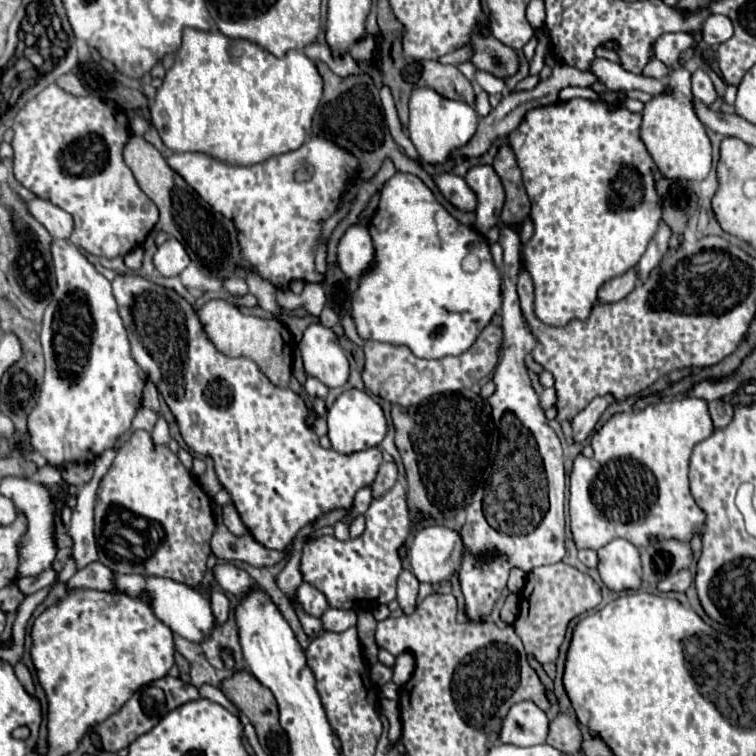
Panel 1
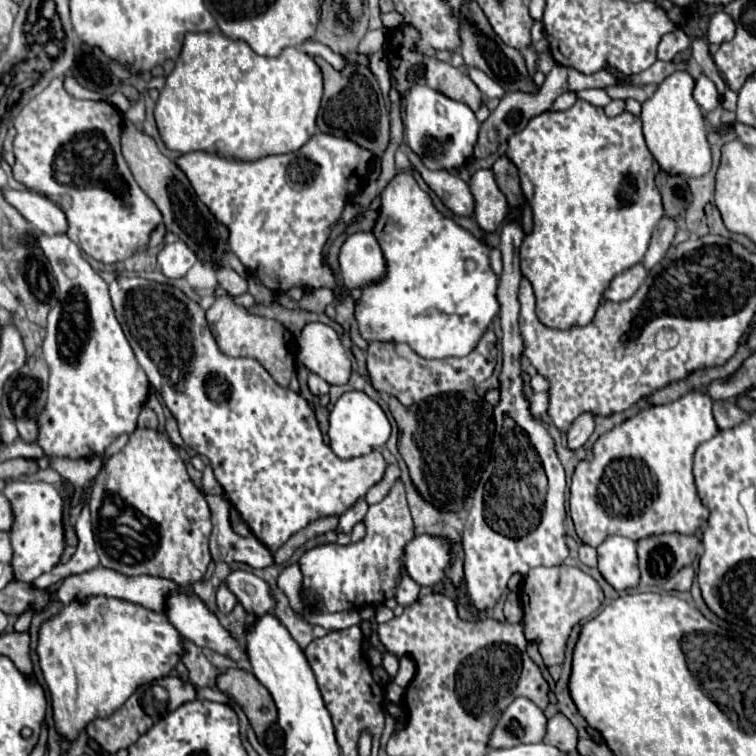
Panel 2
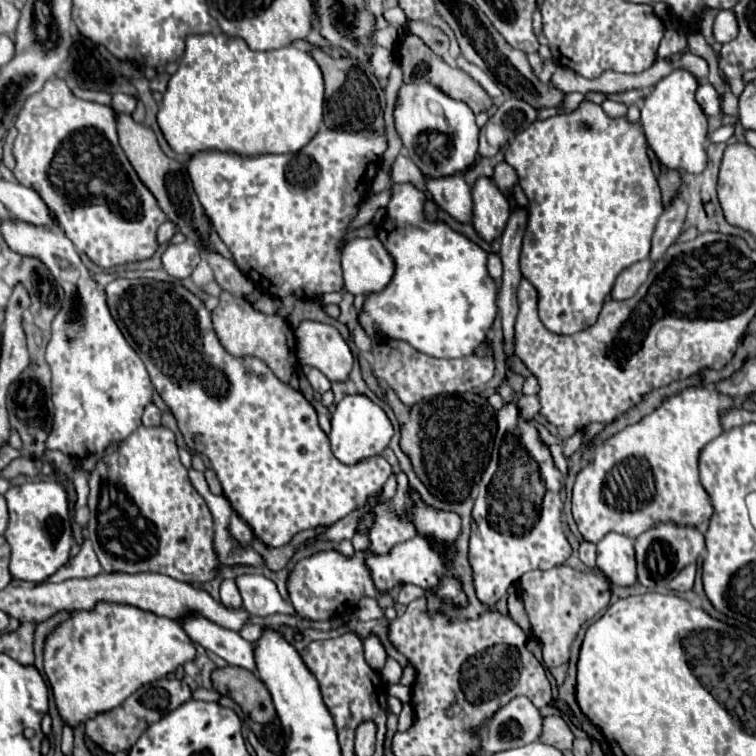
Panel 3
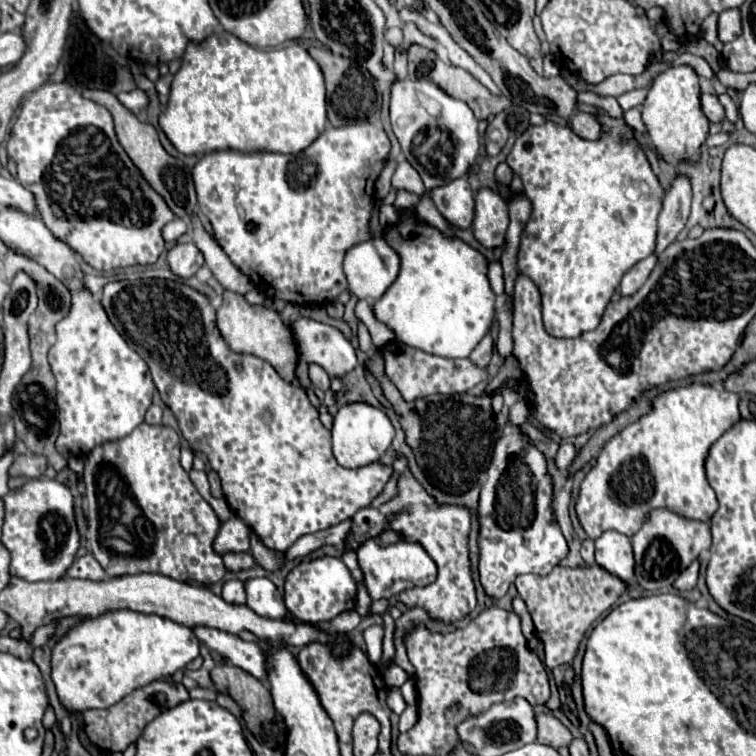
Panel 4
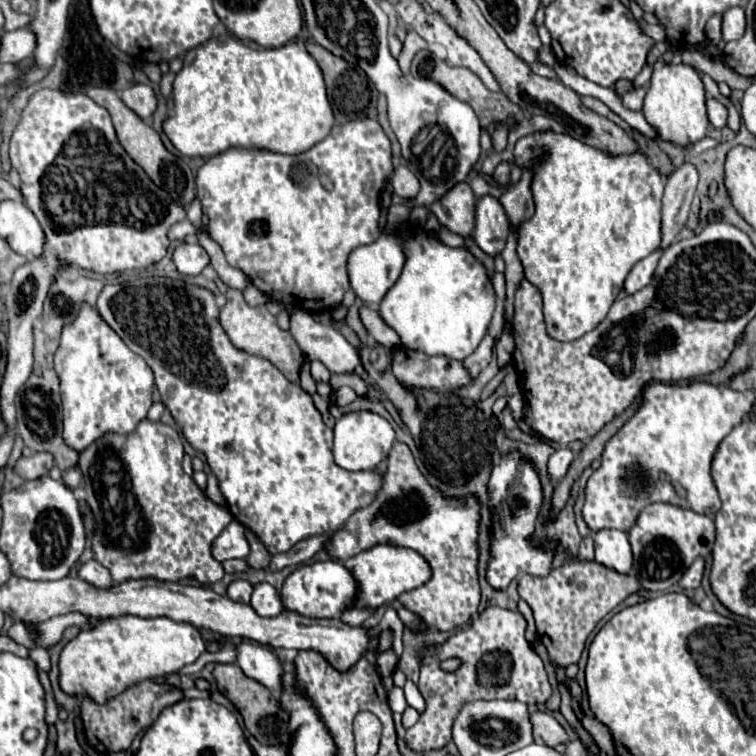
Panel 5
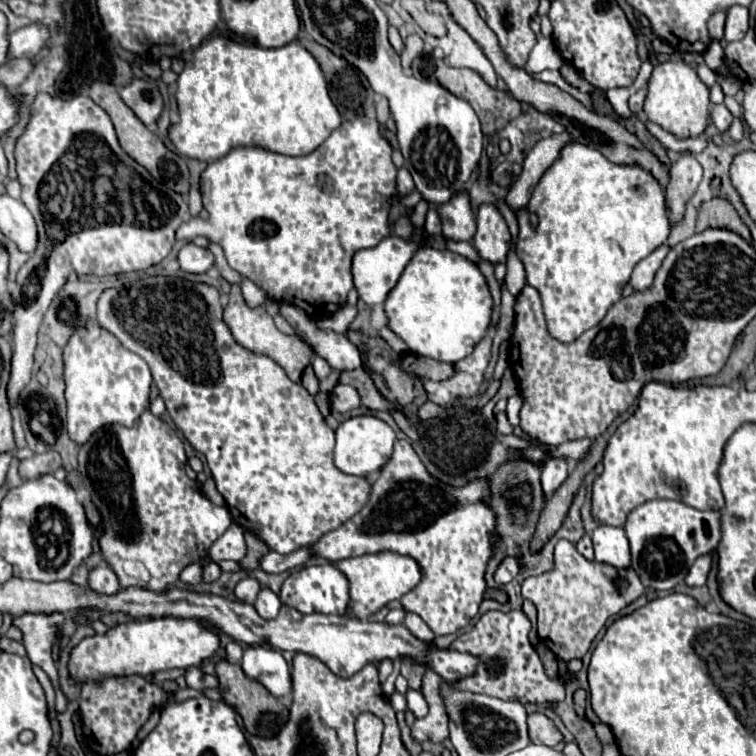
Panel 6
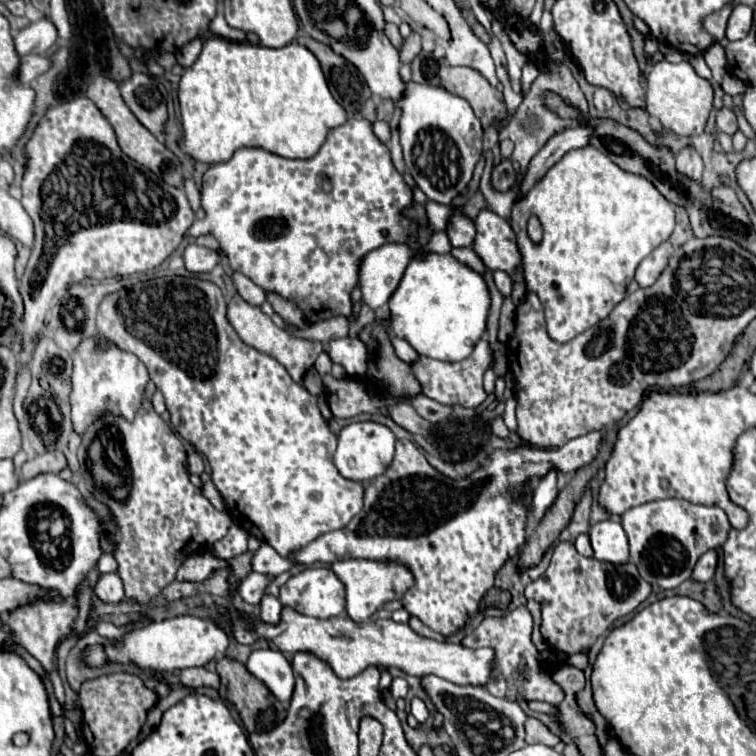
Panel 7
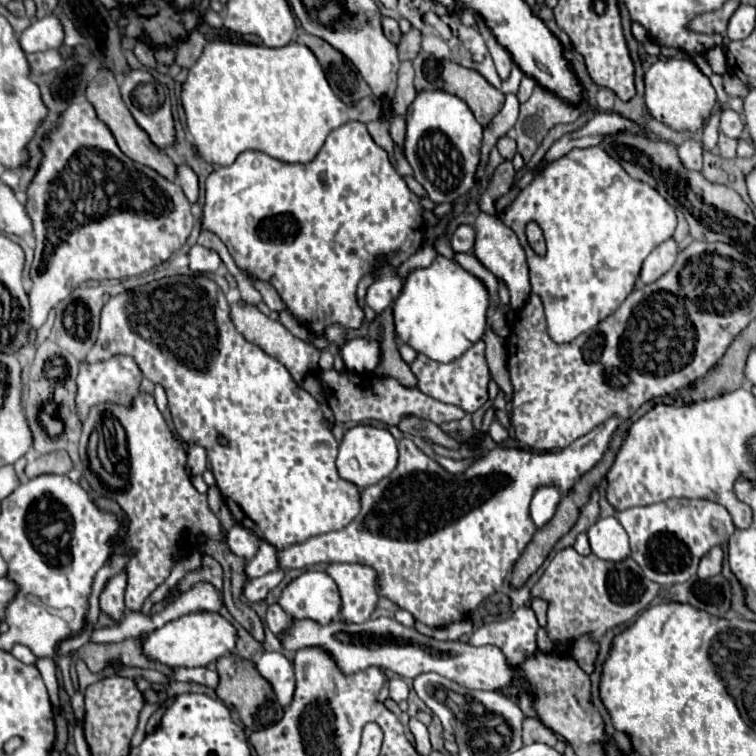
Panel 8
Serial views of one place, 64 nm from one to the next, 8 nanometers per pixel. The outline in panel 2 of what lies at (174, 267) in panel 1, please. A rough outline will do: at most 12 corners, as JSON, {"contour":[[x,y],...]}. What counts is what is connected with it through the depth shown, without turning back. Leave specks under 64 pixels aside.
{"contour":[[180,240],[158,254],[162,274],[182,278],[196,262]]}

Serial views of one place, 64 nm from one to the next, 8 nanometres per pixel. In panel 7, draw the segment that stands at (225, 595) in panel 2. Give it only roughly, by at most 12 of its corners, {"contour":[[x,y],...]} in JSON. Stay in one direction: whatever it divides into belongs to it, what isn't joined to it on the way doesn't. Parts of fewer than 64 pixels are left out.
{"contour":[[250,574],[238,586],[238,594],[248,604],[258,604],[264,596],[268,576]]}

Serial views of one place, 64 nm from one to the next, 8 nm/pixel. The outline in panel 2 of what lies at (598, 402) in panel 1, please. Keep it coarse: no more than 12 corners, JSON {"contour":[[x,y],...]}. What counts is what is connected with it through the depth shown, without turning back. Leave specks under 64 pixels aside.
{"contour":[[580,414],[568,430],[568,448],[584,446],[594,432],[594,414]]}

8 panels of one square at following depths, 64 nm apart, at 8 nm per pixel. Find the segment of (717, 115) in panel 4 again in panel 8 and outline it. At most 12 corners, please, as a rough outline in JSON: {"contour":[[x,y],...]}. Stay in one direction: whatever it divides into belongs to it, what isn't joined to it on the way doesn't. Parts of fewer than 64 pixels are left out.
{"contour":[[722,110],[720,132],[730,138],[744,134],[744,120],[734,110]]}

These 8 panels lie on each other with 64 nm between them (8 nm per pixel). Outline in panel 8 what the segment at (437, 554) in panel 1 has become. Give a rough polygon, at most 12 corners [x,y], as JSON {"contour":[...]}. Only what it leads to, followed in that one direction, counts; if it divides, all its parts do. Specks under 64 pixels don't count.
{"contour":[[330,564],[342,620],[366,622],[378,600],[378,572]]}

